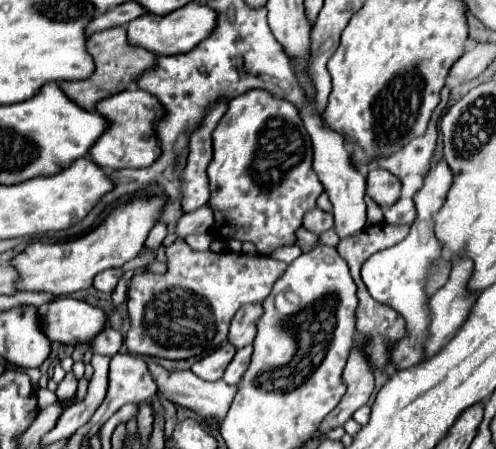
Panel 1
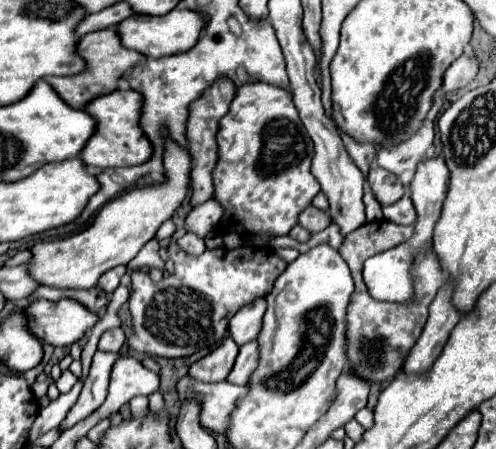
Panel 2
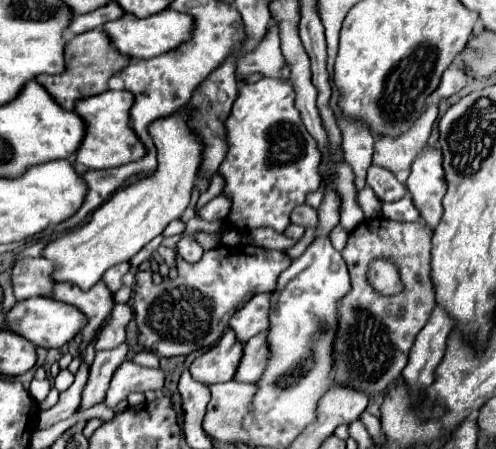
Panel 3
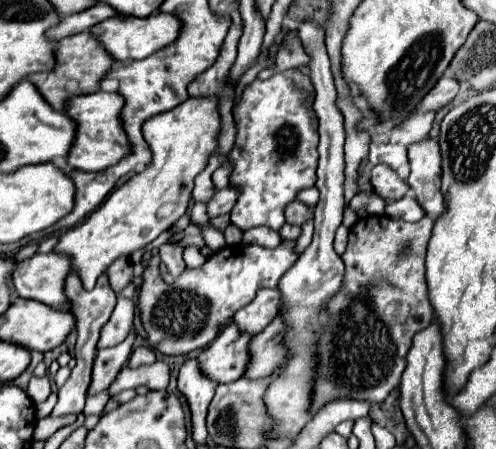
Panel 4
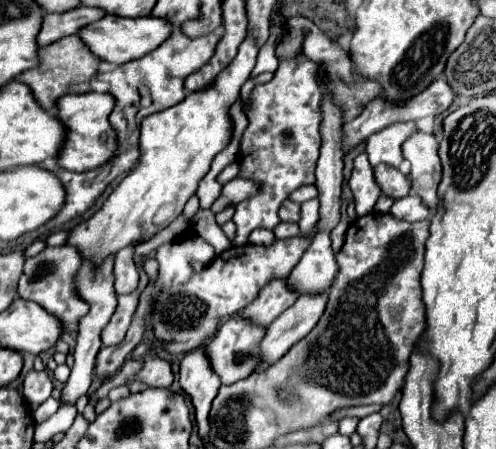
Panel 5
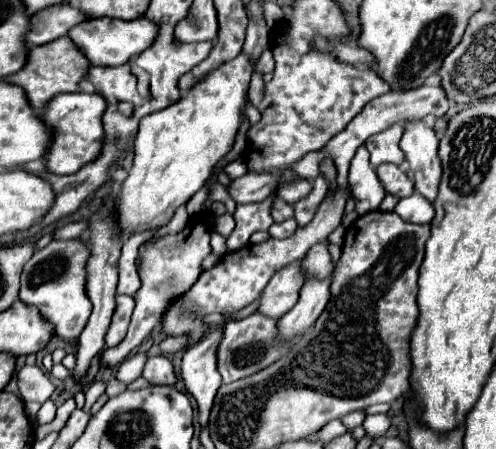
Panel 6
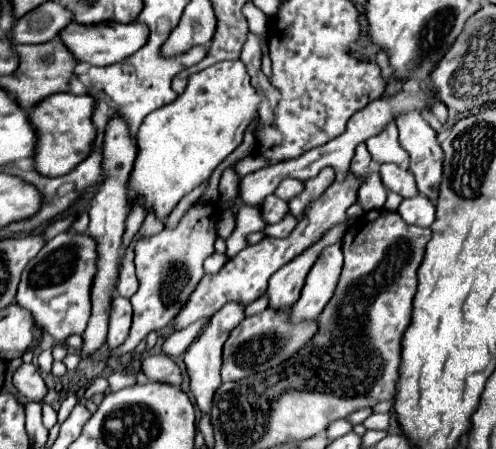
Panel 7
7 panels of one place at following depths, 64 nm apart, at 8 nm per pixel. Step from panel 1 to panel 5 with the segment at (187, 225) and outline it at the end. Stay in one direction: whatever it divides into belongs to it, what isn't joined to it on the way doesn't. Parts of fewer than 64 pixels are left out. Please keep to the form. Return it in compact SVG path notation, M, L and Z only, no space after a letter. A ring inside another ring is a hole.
M234 178L222 188L222 196L212 204L212 212L222 212L228 204L238 204L240 200L246 200L248 196L254 196L258 192L258 184L244 178Z

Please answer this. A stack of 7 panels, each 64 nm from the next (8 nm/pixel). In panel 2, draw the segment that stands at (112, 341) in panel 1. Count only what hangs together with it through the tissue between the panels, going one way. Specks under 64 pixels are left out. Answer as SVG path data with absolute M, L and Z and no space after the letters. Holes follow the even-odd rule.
M112 328L112 330L106 330L106 332L100 336L98 350L116 352L118 348L122 348L122 344L124 344L124 342L126 342L126 338L124 338L122 328Z

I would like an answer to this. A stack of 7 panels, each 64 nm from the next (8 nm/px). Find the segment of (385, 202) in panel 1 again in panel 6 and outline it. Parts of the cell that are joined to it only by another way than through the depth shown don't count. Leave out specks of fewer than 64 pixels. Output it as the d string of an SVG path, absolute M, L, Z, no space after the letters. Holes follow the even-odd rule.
M380 164L376 174L378 174L386 192L390 192L398 198L406 198L406 196L414 194L412 178L406 172L402 172L396 164Z

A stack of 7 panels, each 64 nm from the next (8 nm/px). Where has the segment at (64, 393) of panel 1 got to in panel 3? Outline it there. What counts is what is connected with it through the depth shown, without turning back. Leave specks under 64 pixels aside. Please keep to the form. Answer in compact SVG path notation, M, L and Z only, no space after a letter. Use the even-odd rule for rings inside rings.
M60 370L60 374L54 378L54 388L58 392L62 392L62 390L66 390L72 384L72 380L74 380L74 376L72 376L70 370Z

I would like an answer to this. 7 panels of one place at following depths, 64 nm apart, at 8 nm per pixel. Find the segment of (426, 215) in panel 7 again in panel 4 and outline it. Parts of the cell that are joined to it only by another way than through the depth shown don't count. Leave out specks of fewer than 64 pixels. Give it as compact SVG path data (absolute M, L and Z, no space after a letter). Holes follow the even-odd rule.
M408 194L408 196L404 196L400 200L396 200L396 202L390 202L386 206L386 214L388 216L396 216L396 218L406 220L406 222L418 222L420 218L426 216L412 194Z

